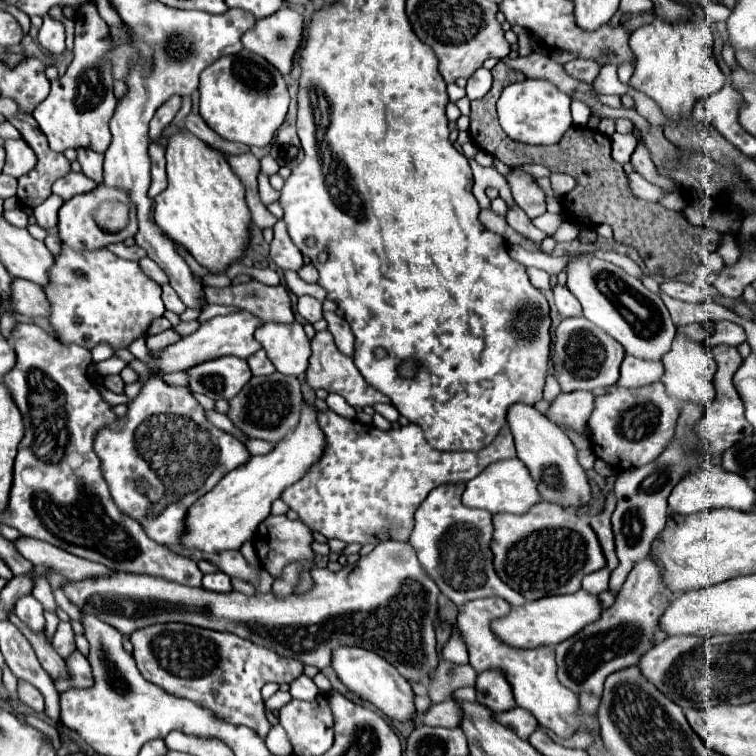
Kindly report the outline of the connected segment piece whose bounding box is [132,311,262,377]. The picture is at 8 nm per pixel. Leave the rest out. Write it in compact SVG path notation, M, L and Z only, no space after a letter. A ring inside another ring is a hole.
M240 311L240 313L230 313L224 317L214 317L208 319L206 323L200 325L200 329L192 335L182 337L178 343L158 351L156 355L150 353L150 349L146 347L146 339L140 337L132 343L132 355L136 359L140 359L142 363L150 365L152 369L156 369L156 373L162 377L166 373L174 373L174 371L186 371L192 369L194 365L200 365L202 361L212 361L214 357L224 357L224 355L236 355L242 359L248 359L250 355L254 355L260 349L260 343L254 339L254 331L256 327L260 327L262 321L258 317L254 317L248 311ZM170 369L170 371L166 371Z

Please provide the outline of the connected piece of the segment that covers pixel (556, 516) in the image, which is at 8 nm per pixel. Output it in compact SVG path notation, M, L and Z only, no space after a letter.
M550 501L536 503L524 515L510 515L510 513L494 515L494 539L490 547L494 551L494 567L496 567L498 577L508 587L524 595L526 601L534 601L534 599L548 597L548 595L576 593L580 589L582 579L588 573L594 573L606 567L606 557L602 553L602 547L600 547L600 541L594 529L584 519L580 519L574 511L562 509L562 505L556 505Z

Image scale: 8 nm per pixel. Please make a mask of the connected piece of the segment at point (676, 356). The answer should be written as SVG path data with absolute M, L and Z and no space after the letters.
M676 333L670 351L666 357L662 357L666 373L662 375L662 383L666 385L666 391L682 401L698 401L704 407L710 407L714 403L714 373L716 373L716 361L712 353L694 339L688 339L682 333Z

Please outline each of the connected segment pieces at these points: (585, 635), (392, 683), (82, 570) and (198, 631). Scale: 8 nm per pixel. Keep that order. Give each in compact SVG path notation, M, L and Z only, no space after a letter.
M646 557L644 561L636 563L614 605L602 611L602 617L598 621L586 625L574 637L556 645L558 681L576 695L590 693L600 697L604 681L610 673L636 665L638 659L652 647L650 641L654 631L658 629L658 619L662 617L666 605L668 597L664 593L658 567Z
M340 647L332 655L332 667L338 673L340 681L350 691L354 691L356 695L374 703L392 721L400 721L400 723L412 721L412 715L416 711L414 691L412 691L410 683L404 681L404 677L384 657L378 657L376 653L360 649L360 647Z
M34 537L16 539L16 549L32 565L46 565L50 573L60 573L70 581L80 581L80 579L100 577L110 573L110 569L100 563L70 555L68 551L58 549L56 545L48 545L46 541L38 541Z
M164 623L138 629L130 635L134 659L144 679L164 687L170 695L184 697L212 709L212 713L232 725L246 725L266 737L270 723L264 715L260 689L266 683L292 683L302 675L302 661L282 657L272 649L254 645L234 633L218 633L186 623Z

